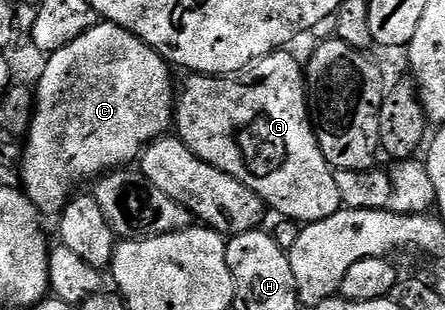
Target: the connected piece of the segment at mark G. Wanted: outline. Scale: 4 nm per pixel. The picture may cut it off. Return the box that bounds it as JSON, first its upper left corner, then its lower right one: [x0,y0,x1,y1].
[176,48,343,224]

